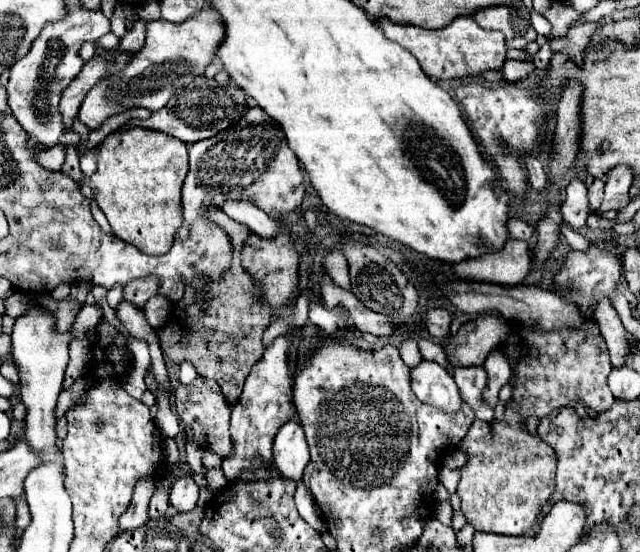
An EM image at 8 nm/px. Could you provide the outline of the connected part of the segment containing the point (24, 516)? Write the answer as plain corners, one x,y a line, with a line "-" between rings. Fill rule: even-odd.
16,498
16,528
24,530
30,524
30,512
28,512
28,504
24,498

